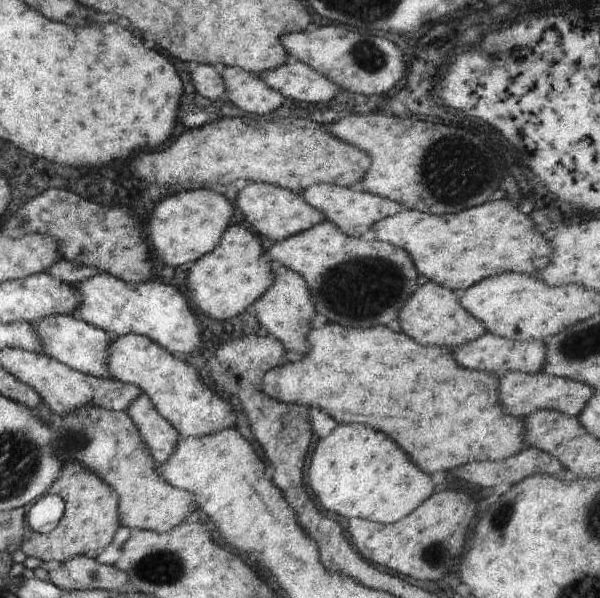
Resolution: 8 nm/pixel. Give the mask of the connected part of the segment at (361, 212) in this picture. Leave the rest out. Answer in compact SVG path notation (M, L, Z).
M314 184L309 186L301 198L317 208L319 212L323 213L327 221L333 222L341 232L351 236L353 238L368 237L373 228L373 224L383 220L384 218L395 216L398 212L401 212L401 206L395 204L393 200L385 200L385 198L379 198L364 190L349 190L349 188L341 188L341 186L331 186L331 184Z

